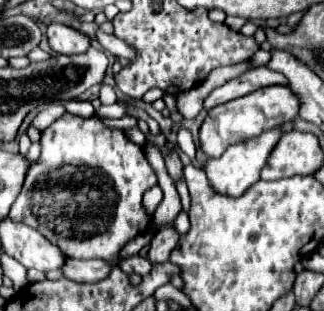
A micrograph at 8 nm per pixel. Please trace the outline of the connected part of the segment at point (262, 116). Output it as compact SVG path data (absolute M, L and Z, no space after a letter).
M267 86L259 92L251 92L251 96L243 96L239 100L221 104L219 108L211 108L199 130L199 146L207 158L219 158L227 150L227 146L259 136L261 132L281 126L285 122L291 122L297 112L299 100L289 86Z

